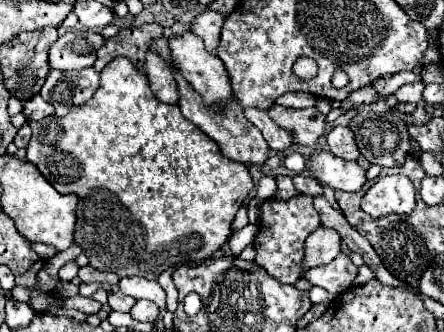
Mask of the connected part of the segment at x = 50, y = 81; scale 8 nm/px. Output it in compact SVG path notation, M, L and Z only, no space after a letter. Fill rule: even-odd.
M94 68L80 72L52 72L48 74L40 96L56 108L56 116L64 116L70 108L92 98L100 82L100 74Z

